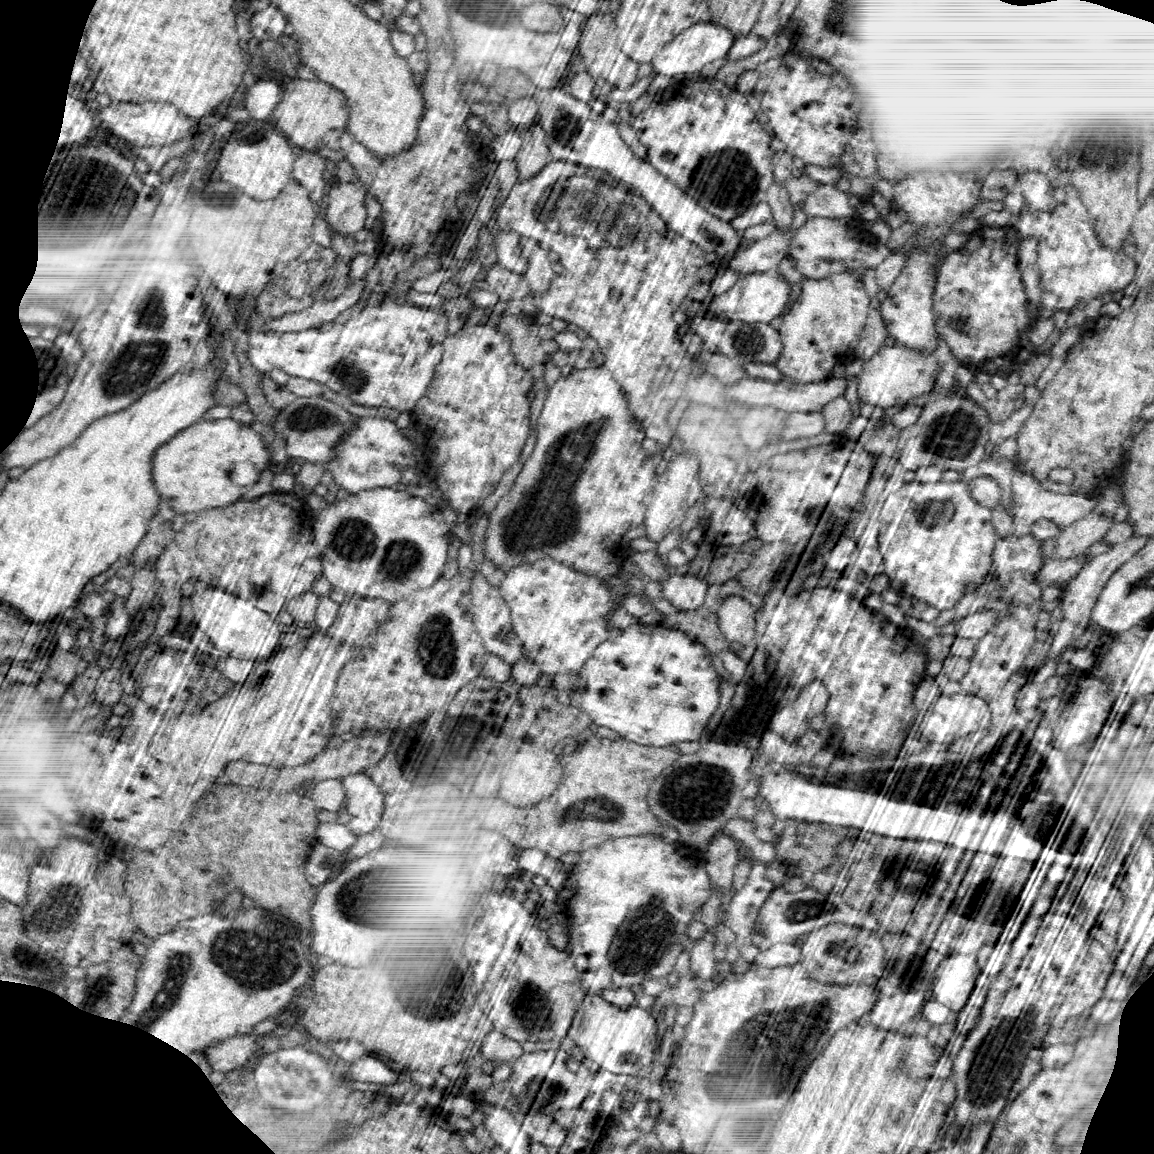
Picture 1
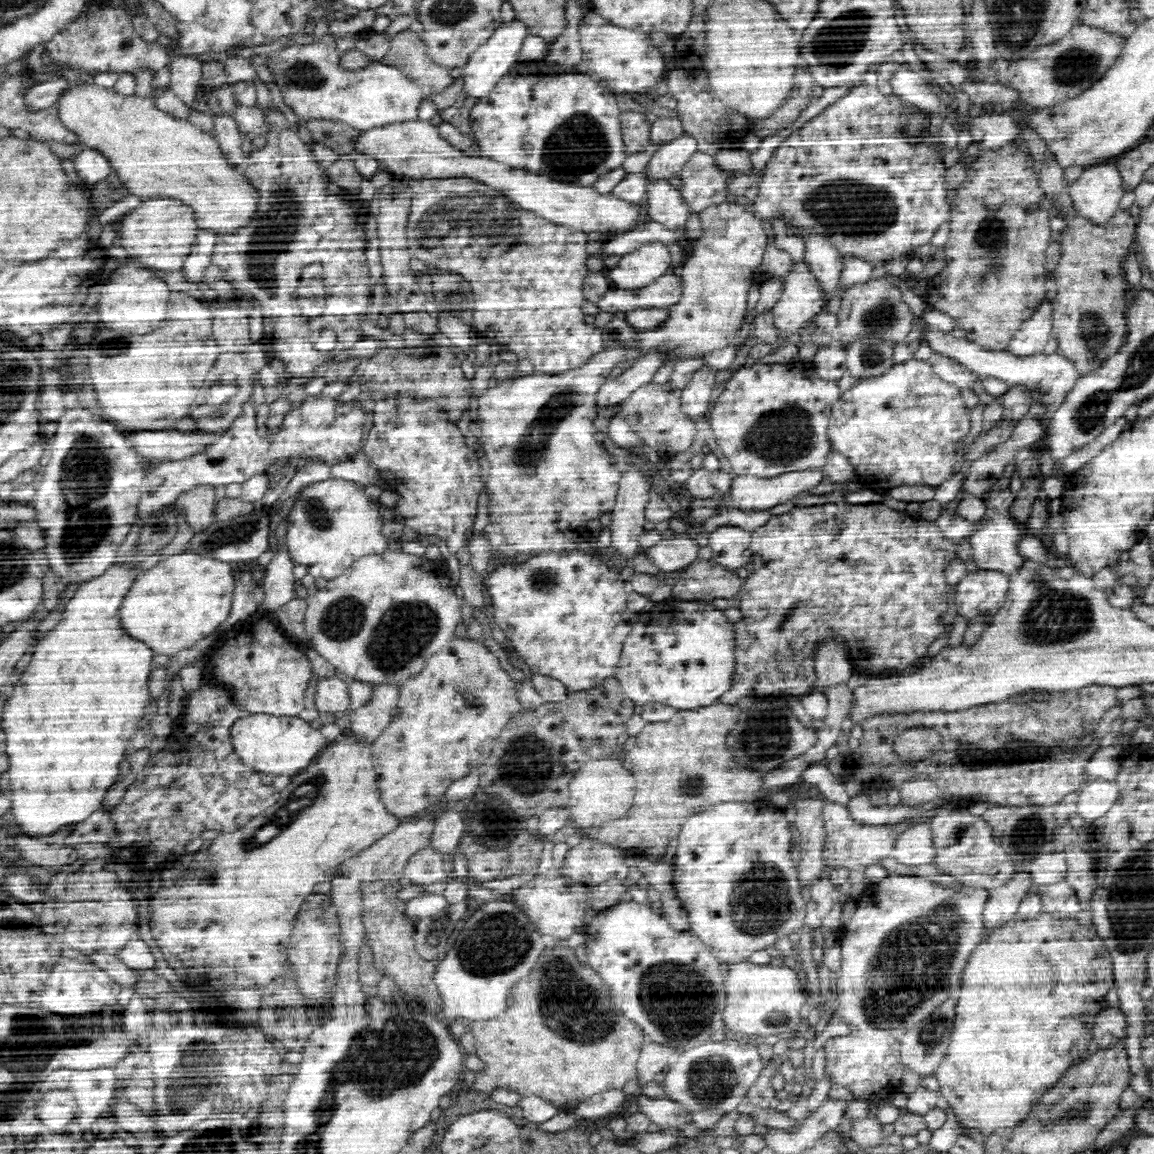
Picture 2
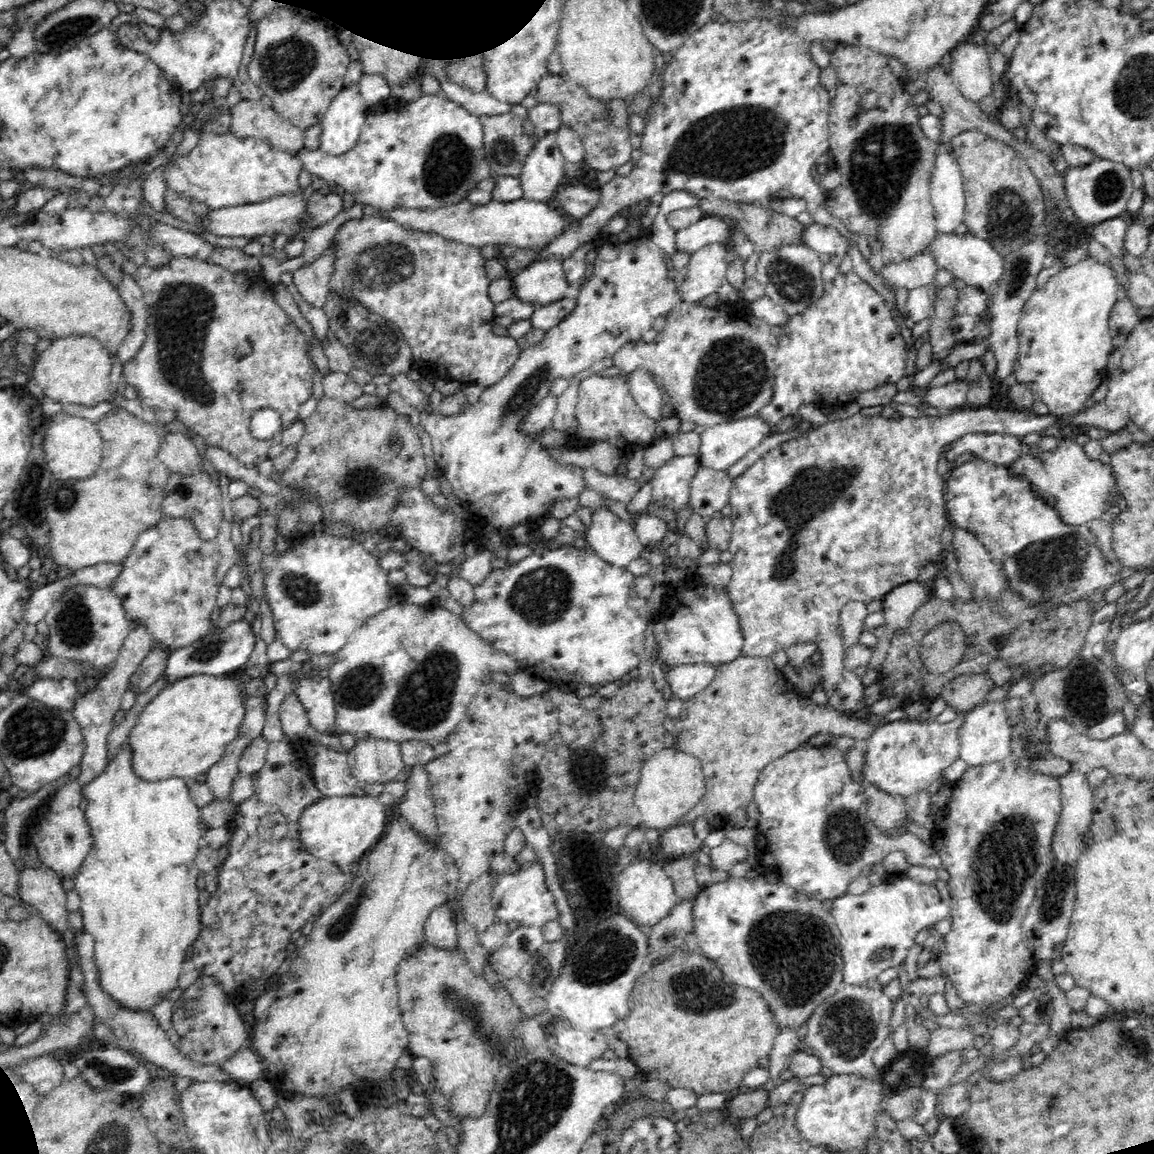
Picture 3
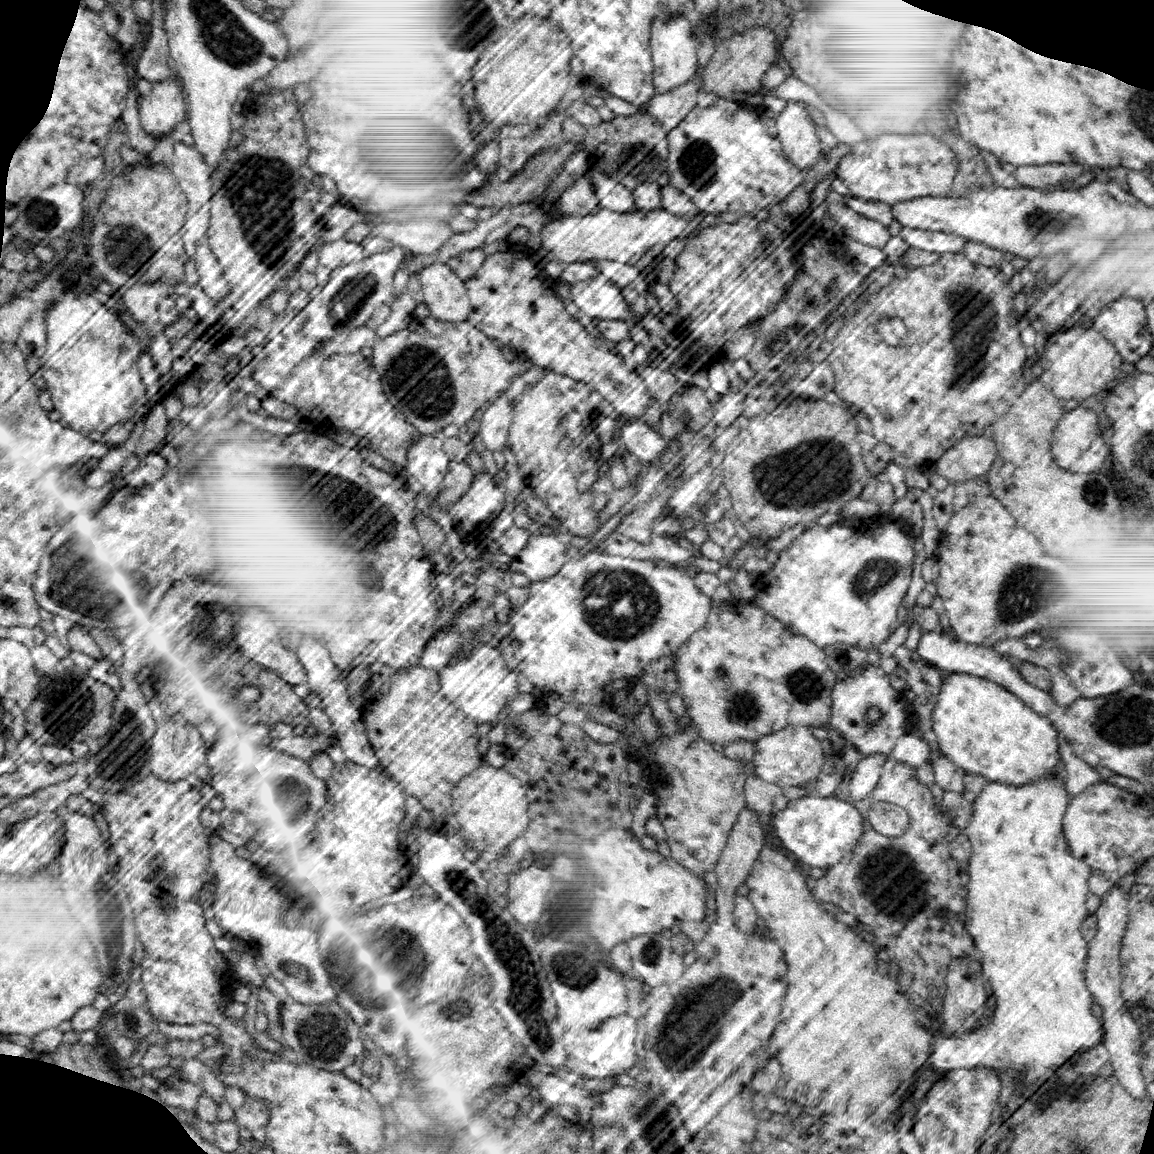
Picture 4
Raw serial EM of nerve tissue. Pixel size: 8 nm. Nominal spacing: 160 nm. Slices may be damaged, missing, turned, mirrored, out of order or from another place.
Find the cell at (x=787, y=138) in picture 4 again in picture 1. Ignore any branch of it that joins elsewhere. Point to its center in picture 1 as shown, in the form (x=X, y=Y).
(x=702, y=44)

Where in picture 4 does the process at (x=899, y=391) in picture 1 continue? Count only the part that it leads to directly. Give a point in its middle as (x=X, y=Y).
(x=445, y=295)

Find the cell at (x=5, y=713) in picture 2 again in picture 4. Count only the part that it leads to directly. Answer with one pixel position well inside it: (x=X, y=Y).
(x=1026, y=898)

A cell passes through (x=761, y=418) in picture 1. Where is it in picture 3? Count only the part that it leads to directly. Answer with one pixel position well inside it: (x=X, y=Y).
(x=645, y=390)

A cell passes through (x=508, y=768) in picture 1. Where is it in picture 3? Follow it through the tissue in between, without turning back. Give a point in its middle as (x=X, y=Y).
(x=671, y=782)

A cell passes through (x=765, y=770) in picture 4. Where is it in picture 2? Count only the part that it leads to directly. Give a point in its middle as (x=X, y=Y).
(x=331, y=695)

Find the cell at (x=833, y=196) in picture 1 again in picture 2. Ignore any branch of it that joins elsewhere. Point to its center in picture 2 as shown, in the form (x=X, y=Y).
(x=666, y=165)

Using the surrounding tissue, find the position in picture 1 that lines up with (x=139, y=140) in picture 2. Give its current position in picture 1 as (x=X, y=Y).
(x=313, y=18)

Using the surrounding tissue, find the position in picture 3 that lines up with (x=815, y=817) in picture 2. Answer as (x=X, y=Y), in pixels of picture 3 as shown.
(x=874, y=738)

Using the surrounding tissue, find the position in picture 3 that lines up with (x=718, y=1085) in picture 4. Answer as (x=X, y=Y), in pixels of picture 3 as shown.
(x=459, y=1083)

